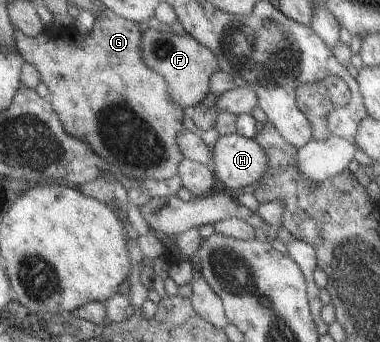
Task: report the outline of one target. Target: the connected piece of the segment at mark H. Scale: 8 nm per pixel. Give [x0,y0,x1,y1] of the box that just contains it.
[212,133,268,191]

